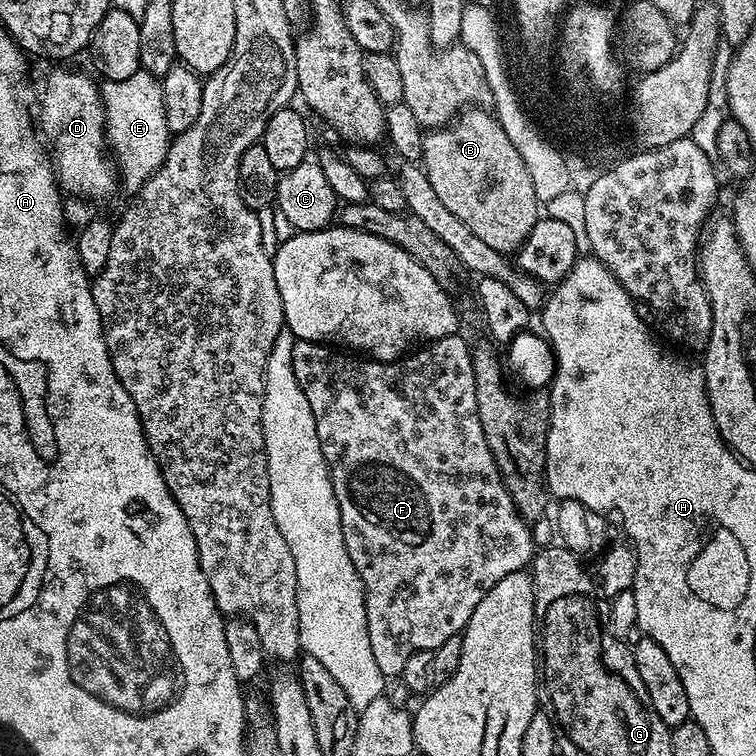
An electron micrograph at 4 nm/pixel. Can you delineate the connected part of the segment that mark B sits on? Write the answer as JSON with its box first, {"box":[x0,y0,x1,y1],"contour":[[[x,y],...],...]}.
{"box":[422,110,538,254],"contour":[[[468,110],[451,126],[429,131],[423,137],[422,169],[439,201],[469,228],[477,240],[503,254],[515,253],[523,246],[537,222],[538,203],[522,158],[518,158],[518,150],[514,150],[510,138],[506,138],[506,130],[502,130],[495,115],[484,110]]]}

